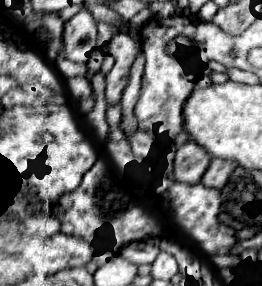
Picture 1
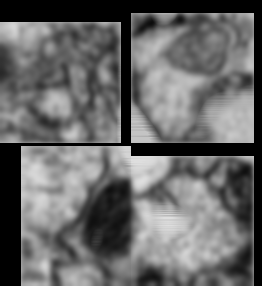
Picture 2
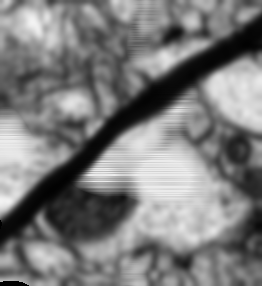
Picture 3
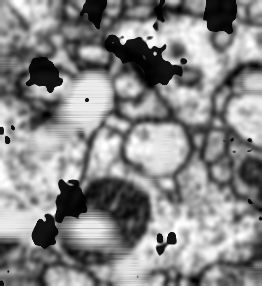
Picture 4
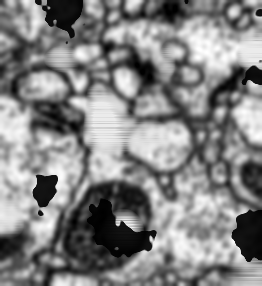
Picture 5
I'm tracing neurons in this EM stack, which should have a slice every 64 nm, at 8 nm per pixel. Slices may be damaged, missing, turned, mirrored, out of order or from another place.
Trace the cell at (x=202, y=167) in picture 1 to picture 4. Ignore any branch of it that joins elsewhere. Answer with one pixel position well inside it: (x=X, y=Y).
(x=215, y=147)

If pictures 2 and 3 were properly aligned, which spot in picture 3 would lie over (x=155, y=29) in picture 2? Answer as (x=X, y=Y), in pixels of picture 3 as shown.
(x=180, y=42)

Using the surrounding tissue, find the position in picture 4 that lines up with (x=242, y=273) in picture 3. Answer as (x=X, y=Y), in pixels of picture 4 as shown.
(x=249, y=284)

